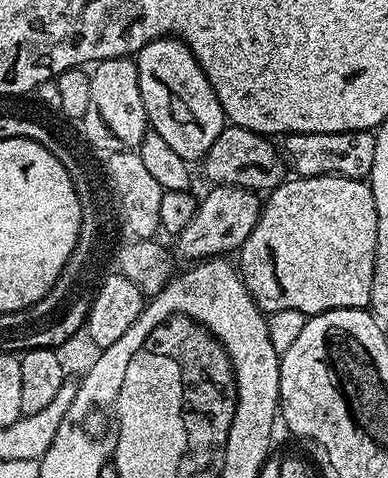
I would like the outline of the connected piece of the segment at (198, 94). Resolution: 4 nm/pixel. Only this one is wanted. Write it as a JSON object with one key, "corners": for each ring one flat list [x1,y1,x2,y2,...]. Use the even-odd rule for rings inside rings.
{"corners":[[161,37,137,51,134,58,149,128,184,160,203,160,210,145,218,141,218,133,222,133,226,120,222,105,194,53,181,39]]}

